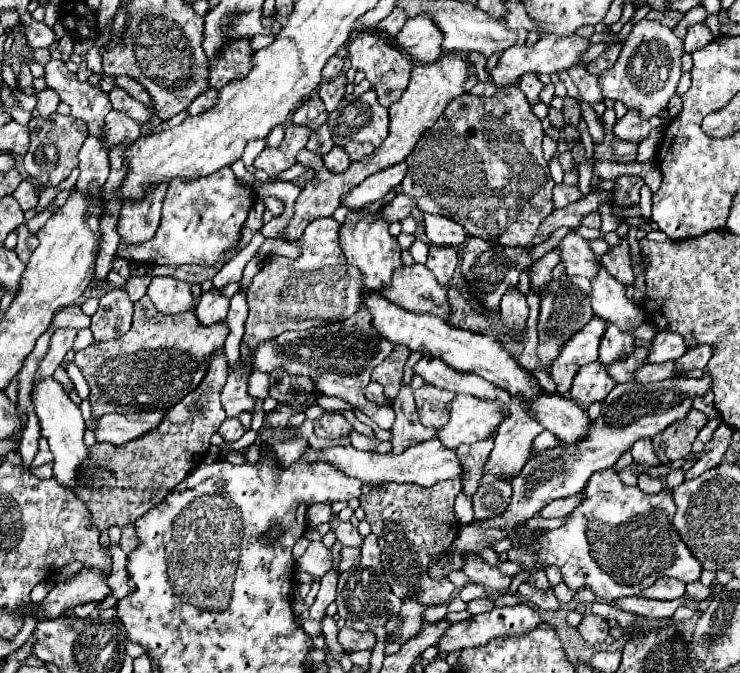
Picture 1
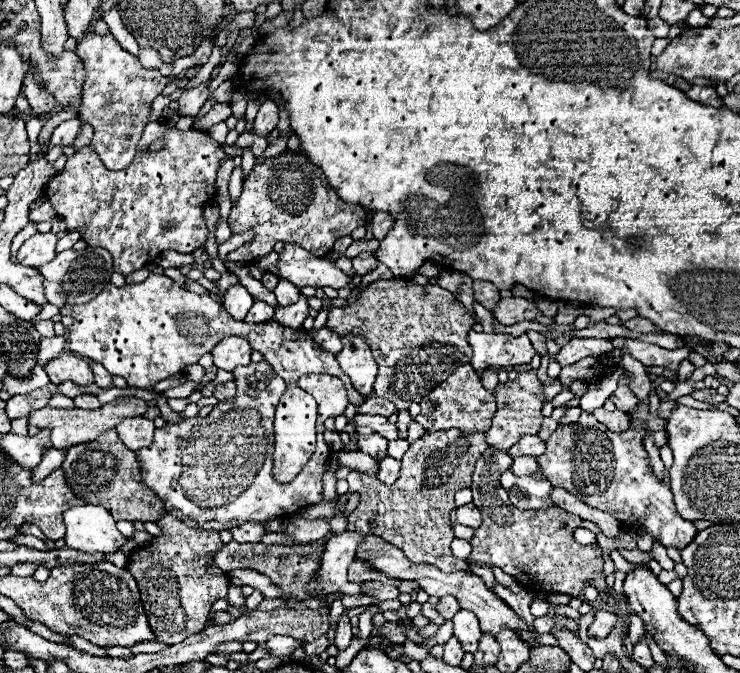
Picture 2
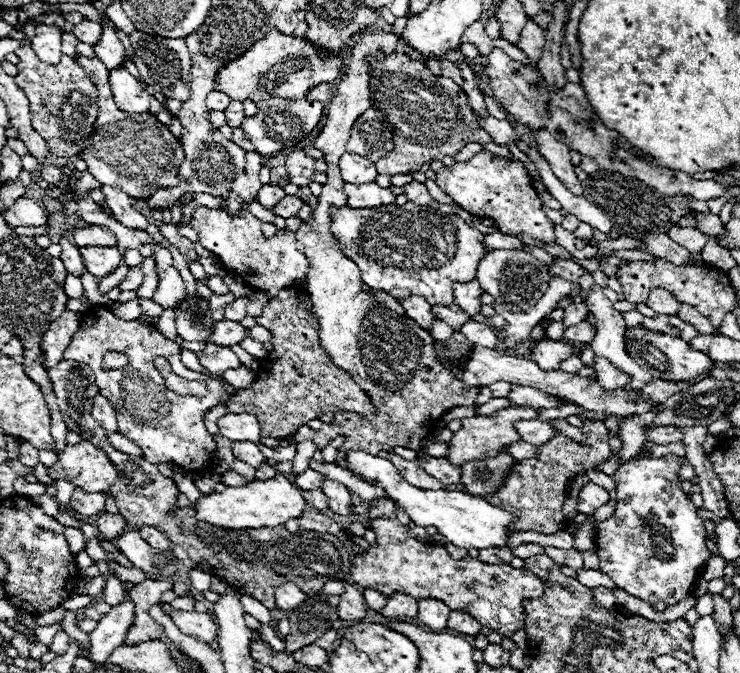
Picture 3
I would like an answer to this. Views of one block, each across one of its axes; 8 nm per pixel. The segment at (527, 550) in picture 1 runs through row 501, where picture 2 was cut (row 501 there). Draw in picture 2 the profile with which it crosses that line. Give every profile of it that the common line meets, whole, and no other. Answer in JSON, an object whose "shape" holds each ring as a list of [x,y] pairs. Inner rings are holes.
{"shape":[[[584,412],[582,416],[588,420],[590,428],[582,424],[560,424],[546,440],[546,452],[538,458],[542,474],[554,486],[566,488],[592,508],[610,512],[620,522],[640,520],[654,540],[662,540],[664,546],[676,546],[678,550],[686,548],[698,530],[692,522],[678,516],[670,488],[652,472],[648,454],[642,446],[642,436],[648,434],[646,424],[634,418],[626,432],[616,434],[608,428],[596,428],[598,422],[590,412]]]}

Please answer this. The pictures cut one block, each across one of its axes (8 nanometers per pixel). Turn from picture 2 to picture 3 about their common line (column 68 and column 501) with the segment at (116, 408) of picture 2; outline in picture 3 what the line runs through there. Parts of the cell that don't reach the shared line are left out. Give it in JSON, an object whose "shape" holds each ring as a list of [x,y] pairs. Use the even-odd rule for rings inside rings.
{"shape":[[[508,406],[492,416],[472,416],[462,420],[462,428],[454,432],[450,440],[450,454],[446,456],[454,466],[464,464],[466,460],[478,460],[478,458],[488,458],[498,452],[498,448],[504,448],[506,444],[514,444],[514,440],[522,440],[520,434],[514,428],[514,422],[518,420],[528,420],[536,418],[538,410],[536,408],[526,408],[526,406]]]}

